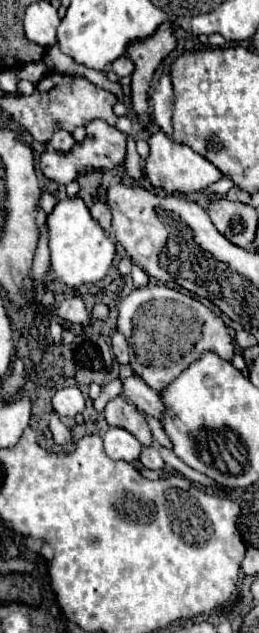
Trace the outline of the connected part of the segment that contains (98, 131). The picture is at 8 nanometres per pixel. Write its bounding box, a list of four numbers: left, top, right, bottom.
[40,119,126,185]

